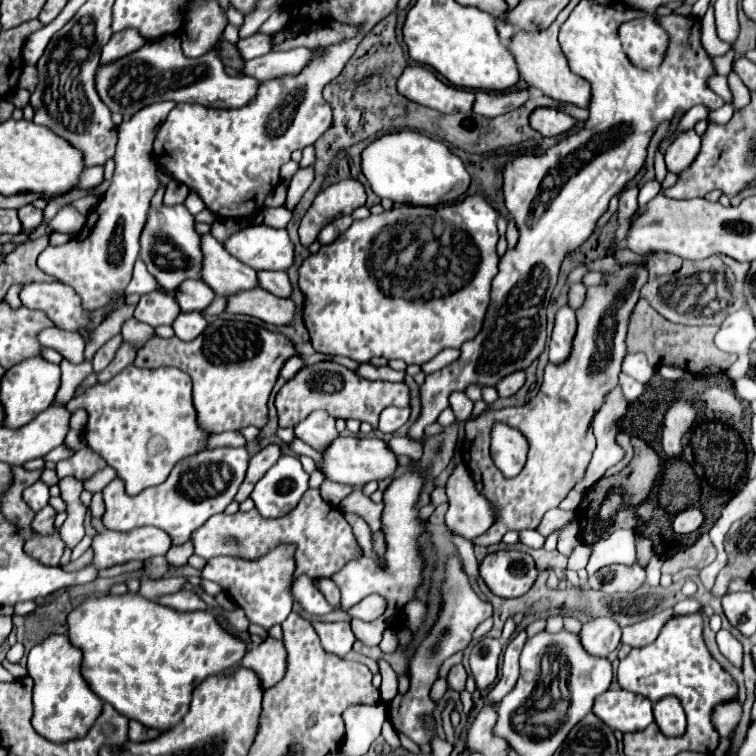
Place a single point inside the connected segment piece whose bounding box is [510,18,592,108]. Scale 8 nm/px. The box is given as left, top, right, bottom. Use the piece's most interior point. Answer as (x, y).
(541, 63)

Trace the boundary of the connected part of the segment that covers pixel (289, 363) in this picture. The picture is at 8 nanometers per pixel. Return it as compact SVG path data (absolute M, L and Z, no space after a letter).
M292 356L290 360L286 360L286 364L282 366L282 370L280 370L280 376L284 378L284 380L290 380L300 368L304 366L304 362L302 362L302 358L300 356Z

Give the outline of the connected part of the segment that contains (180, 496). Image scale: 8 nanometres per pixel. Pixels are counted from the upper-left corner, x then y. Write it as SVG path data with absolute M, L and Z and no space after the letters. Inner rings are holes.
M214 448L214 450L202 450L194 456L182 458L178 462L170 476L158 484L142 490L136 496L126 494L122 480L112 480L102 492L104 492L105 512L102 522L108 530L114 532L130 532L142 526L154 526L164 530L172 546L180 546L190 540L190 536L206 524L206 520L214 514L220 514L226 510L226 506L234 500L246 468L248 468L248 452L246 448Z

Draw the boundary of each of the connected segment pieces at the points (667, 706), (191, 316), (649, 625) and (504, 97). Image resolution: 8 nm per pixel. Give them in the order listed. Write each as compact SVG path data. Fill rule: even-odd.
M674 696L654 704L654 720L664 736L682 736L682 732L686 732L686 714L680 700Z
M182 312L174 320L172 328L180 340L188 342L188 340L194 340L206 328L206 320L200 312Z
M668 608L648 620L642 620L638 624L622 628L622 644L630 644L632 648L642 648L642 646L650 644L660 634L666 620L670 620L672 616L674 616L674 610Z
M478 90L472 110L476 114L480 114L480 116L496 118L496 116L502 116L502 114L506 114L510 110L520 108L528 100L528 96L530 96L528 90L522 90L522 92L500 92L500 94Z

